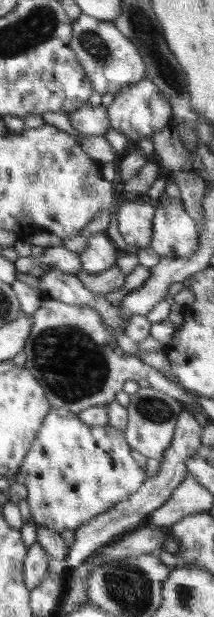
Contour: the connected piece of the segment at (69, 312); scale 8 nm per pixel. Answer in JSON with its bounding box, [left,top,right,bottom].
[24,296,196,414]

